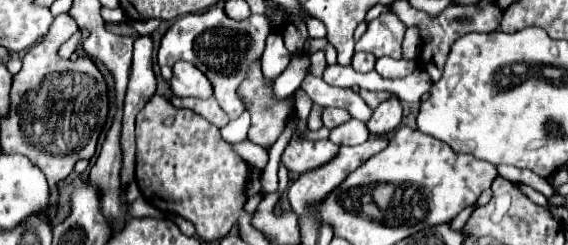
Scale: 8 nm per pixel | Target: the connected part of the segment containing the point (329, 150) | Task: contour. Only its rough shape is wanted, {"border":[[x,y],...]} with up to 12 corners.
{"border":[[329,140],[299,142],[283,152],[287,170],[303,174],[331,162],[339,152]]}

